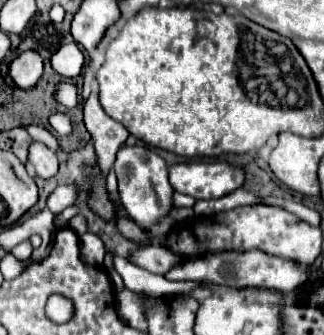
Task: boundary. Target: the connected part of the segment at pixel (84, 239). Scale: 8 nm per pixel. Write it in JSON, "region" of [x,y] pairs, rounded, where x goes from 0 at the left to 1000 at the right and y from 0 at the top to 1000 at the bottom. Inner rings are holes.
{"region":[[[269,693],[244,707],[244,728],[247,764],[265,785],[299,797],[318,791],[327,740],[306,704]]]}

